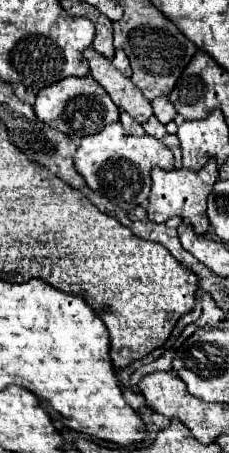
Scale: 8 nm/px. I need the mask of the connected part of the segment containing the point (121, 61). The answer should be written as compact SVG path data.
M115 50L115 58L113 58L111 62L113 62L113 66L119 68L125 76L131 76L131 66L129 66L129 60L127 60L127 56L125 56L123 50Z

